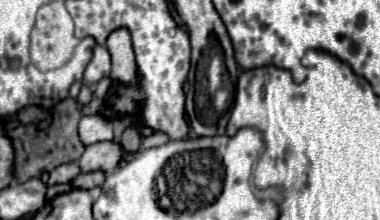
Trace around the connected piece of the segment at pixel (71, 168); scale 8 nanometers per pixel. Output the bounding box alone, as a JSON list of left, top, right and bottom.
[47,163,81,185]

